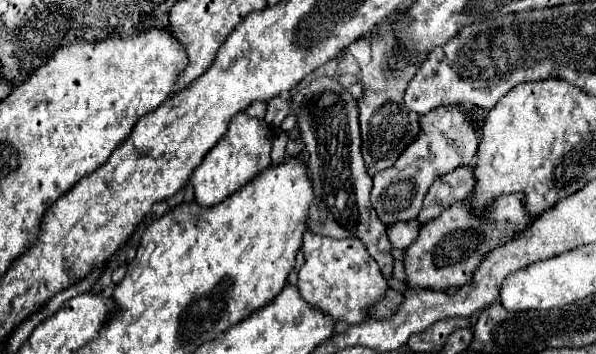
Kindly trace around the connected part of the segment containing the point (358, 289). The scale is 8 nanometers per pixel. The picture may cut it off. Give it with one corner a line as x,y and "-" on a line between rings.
307,231
303,237
303,253
305,263
299,269
297,281
301,297
313,307
327,311
333,319
343,319
351,325
365,323
371,307
385,297
389,285
375,259
367,255
363,243
359,243
359,239
331,239

